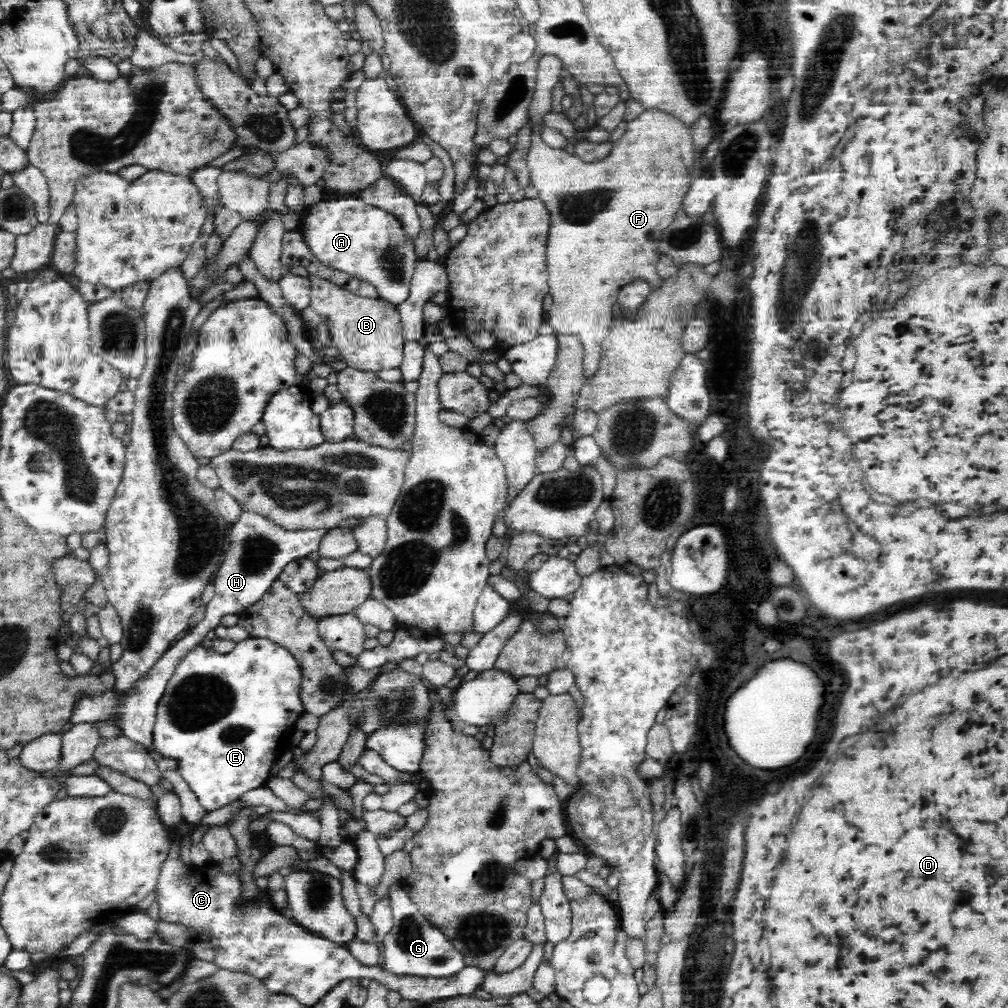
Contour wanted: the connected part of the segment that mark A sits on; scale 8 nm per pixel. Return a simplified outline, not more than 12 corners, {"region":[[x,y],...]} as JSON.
{"region":[[358,194],[298,209],[310,253],[400,304],[415,239]]}

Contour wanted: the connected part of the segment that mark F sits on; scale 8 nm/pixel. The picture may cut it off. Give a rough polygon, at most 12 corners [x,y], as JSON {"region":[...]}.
{"region":[[644,109],[587,163],[532,135],[555,335],[590,378],[620,289],[651,289],[690,125]]}

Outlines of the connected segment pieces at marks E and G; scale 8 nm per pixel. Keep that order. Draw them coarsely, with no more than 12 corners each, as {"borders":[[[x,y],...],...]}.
{"borders":[[[193,647],[154,750],[206,812],[264,786],[297,732],[299,662]],[[401,885],[382,968],[396,976],[450,978],[462,953],[422,916]]]}

